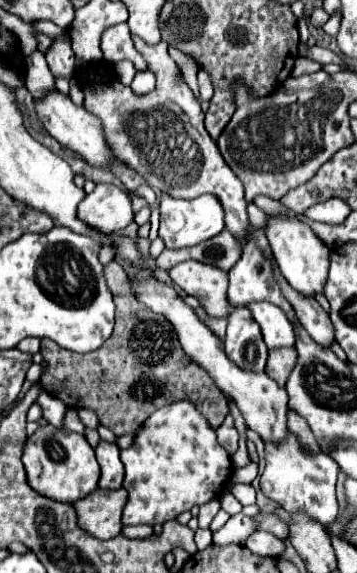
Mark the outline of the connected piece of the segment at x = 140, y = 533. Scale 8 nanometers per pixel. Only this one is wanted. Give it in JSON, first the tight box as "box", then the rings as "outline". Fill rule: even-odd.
{"box":[122,525,152,539],"outline":[[[136,525],[136,527],[124,527],[122,535],[128,539],[148,539],[152,535],[150,525]]]}

